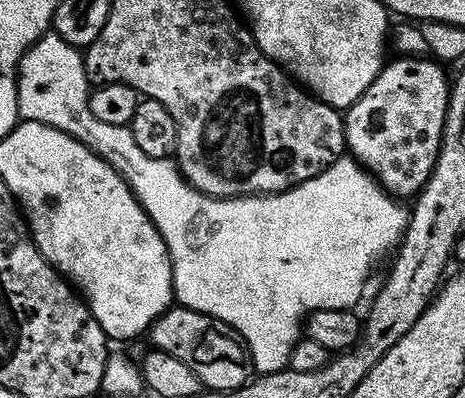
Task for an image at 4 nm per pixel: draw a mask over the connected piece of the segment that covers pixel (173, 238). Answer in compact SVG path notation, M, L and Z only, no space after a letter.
M55 33L41 35L38 42L28 48L27 53L20 58L16 68L16 96L18 97L18 109L20 110L19 118L24 121L38 121L42 125L50 125L54 129L64 131L67 135L72 135L76 139L82 140L83 143L89 144L97 155L101 155L111 167L115 167L124 176L124 180L132 188L132 192L135 193L136 200L144 207L144 212L152 218L153 225L160 231L160 235L168 247L168 256L172 259L172 290L175 302L181 307L189 307L190 310L196 310L198 313L206 314L210 318L220 319L226 325L232 327L236 334L239 335L247 354L250 356L251 366L253 368L256 366L260 375L269 375L275 371L285 370L288 367L290 353L294 349L294 345L300 342L302 338L302 320L311 311L317 311L318 309L342 309L347 311L355 308L357 306L355 303L359 301L360 294L364 291L364 282L367 281L368 274L372 271L372 266L388 250L389 254L399 244L403 236L409 212L405 208L403 211L399 207L401 204L393 196L389 195L351 157L342 157L338 161L334 161L334 165L330 165L322 173L310 177L310 181L302 181L298 186L289 189L289 191L281 191L275 195L239 195L233 199L216 199L212 195L207 195L191 187L184 180L184 174L181 173L179 166L172 159L146 157L146 153L142 153L142 149L138 149L138 141L134 141L134 133L131 126L106 125L106 121L98 121L98 117L94 117L94 113L90 113L89 94L90 80L84 68L84 56L77 48L72 47L66 41L62 41L60 35Z

